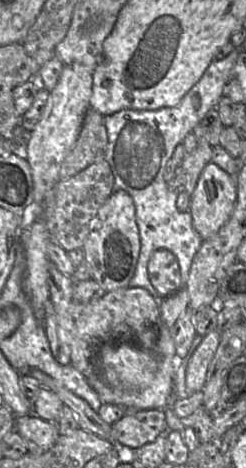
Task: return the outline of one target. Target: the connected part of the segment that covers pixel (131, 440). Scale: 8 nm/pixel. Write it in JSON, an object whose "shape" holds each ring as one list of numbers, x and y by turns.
{"shape":[[163,409,127,410,126,414,111,427,110,441,113,441,124,452,130,452,153,442,160,434,166,434,169,431]]}

